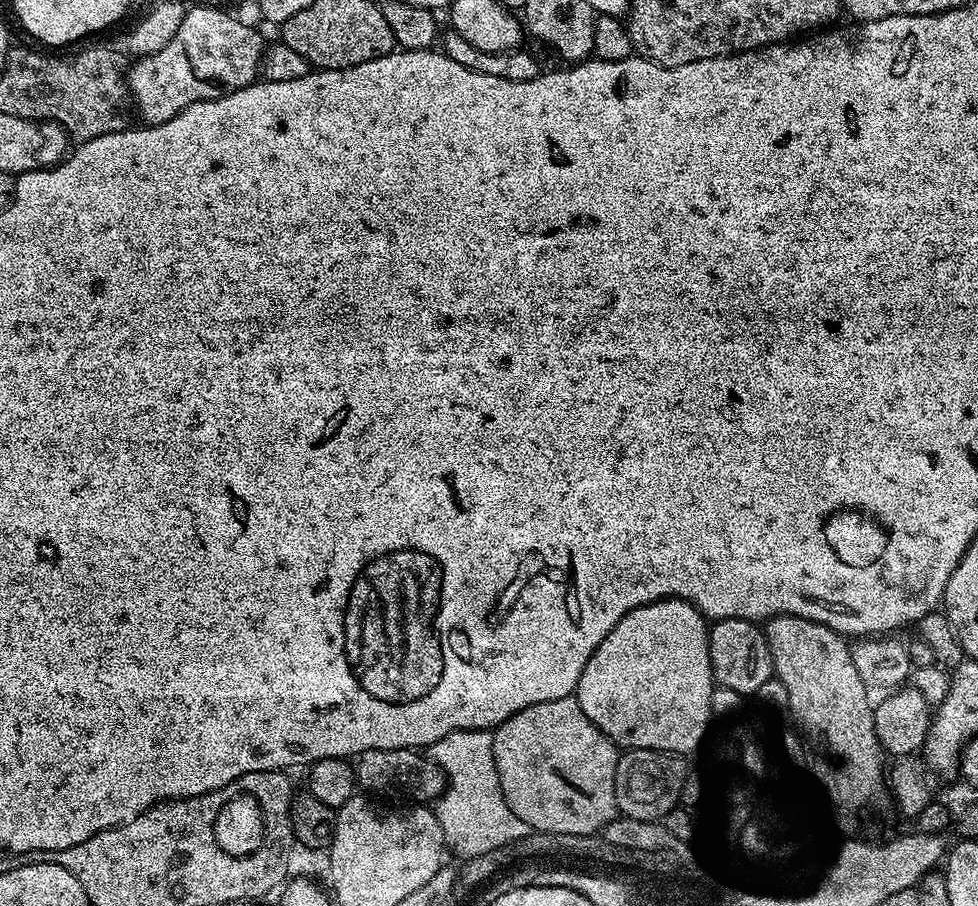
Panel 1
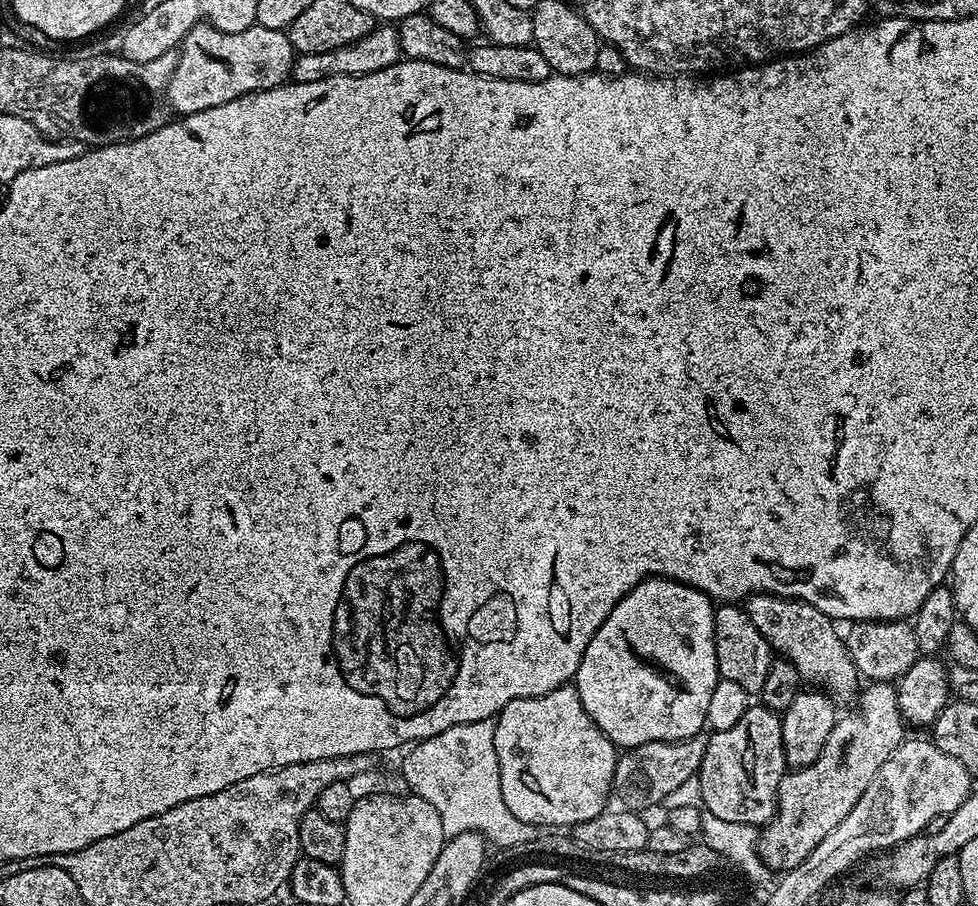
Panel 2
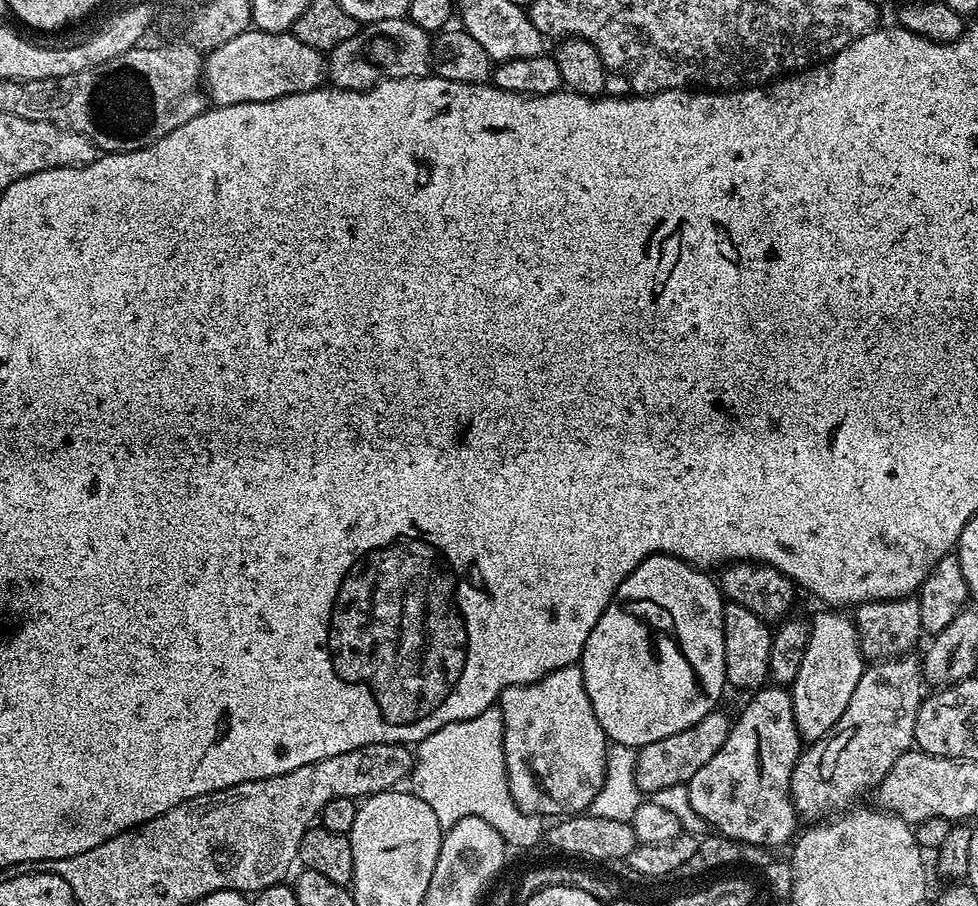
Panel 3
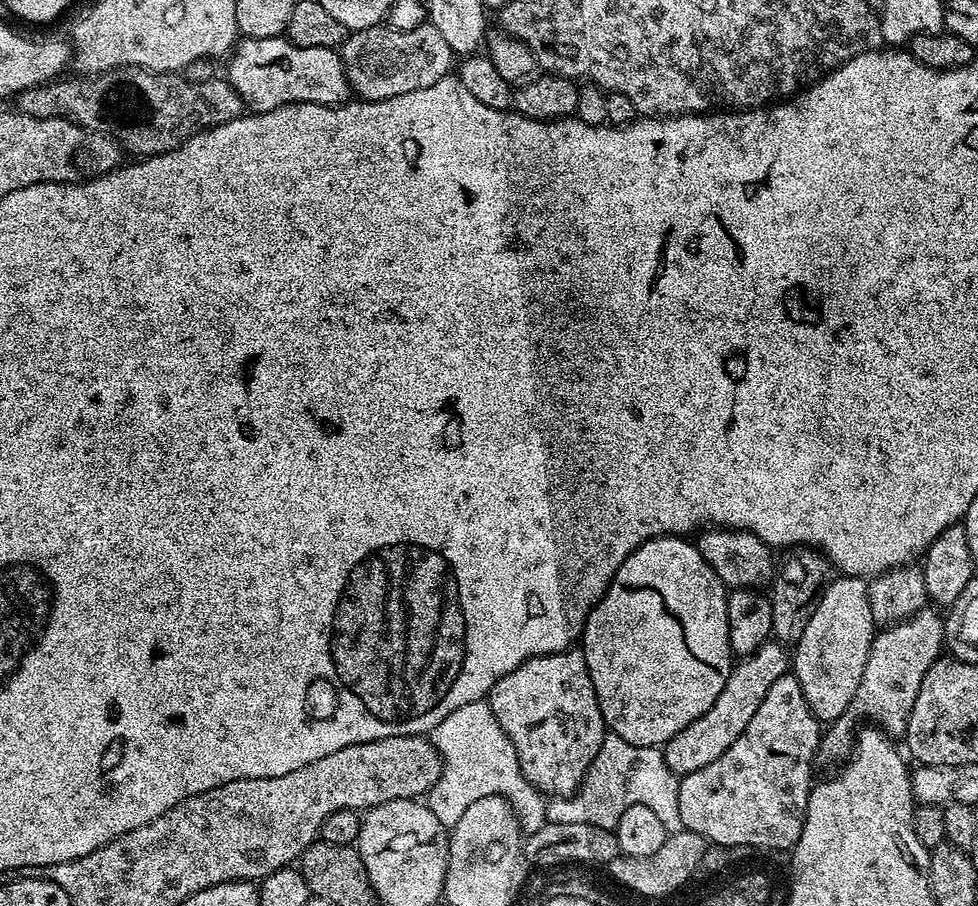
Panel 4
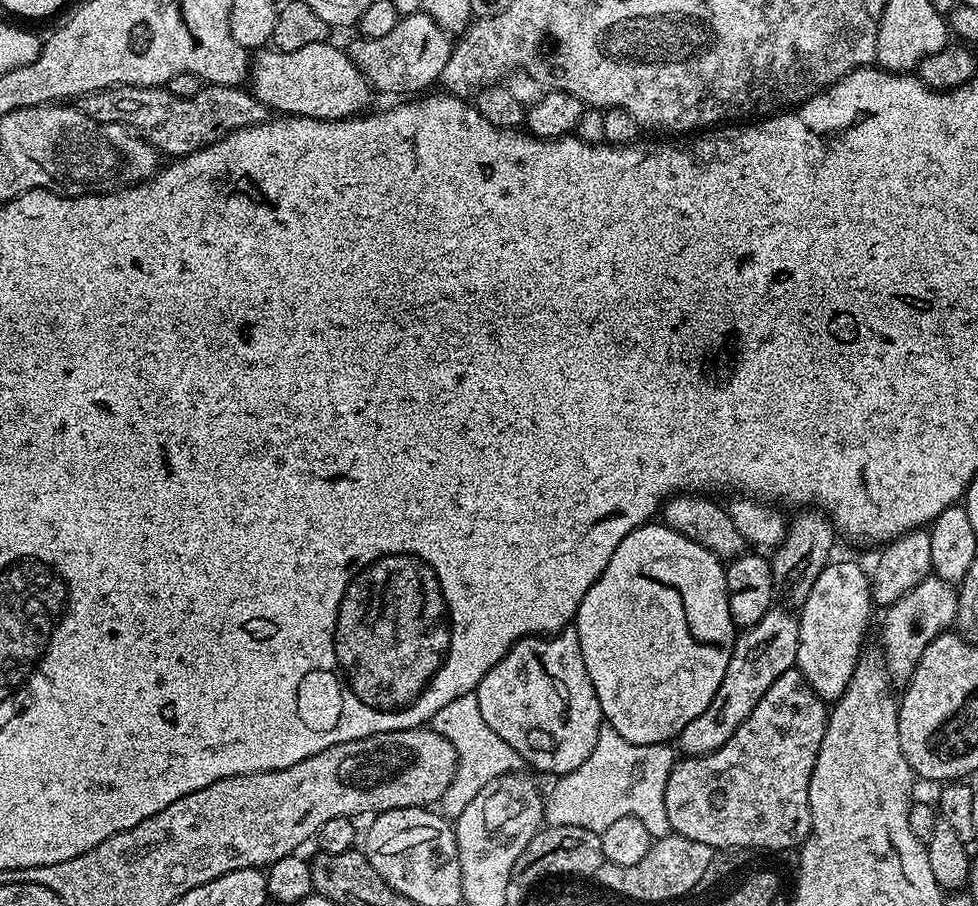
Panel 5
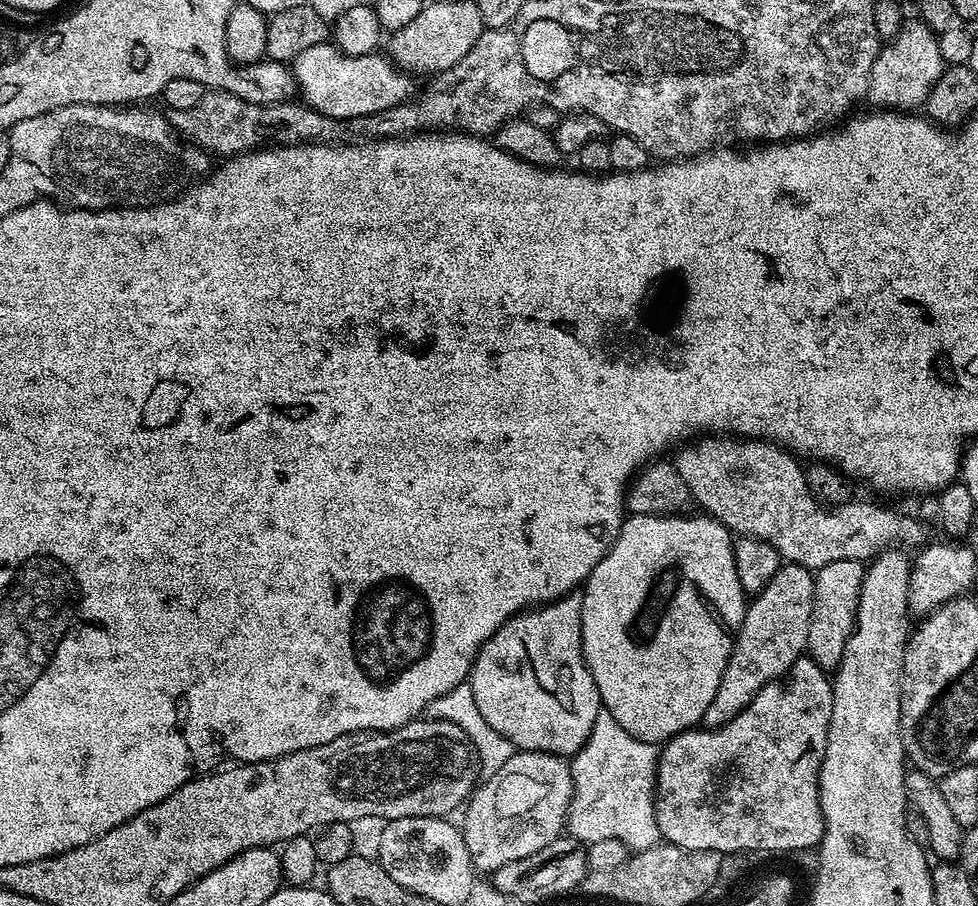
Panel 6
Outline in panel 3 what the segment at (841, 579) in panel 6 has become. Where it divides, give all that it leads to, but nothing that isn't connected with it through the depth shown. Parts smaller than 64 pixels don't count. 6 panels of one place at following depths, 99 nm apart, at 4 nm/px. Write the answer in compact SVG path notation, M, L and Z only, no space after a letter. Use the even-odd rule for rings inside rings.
M838 610L824 611L828 612L818 613L810 622L806 653L802 656L801 669L798 670L795 682L790 685L795 725L798 726L801 739L807 743L820 740L833 728L835 722L845 712L846 706L849 705L850 697L858 686L858 679L861 678L866 667L853 619L838 613L841 612Z

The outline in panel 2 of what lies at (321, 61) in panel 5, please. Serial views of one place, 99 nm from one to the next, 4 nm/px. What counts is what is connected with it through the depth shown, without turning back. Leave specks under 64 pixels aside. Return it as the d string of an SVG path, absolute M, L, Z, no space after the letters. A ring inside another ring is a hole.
M207 22L196 24L178 47L166 103L173 113L189 116L251 92L279 88L292 74L294 49L287 31L255 23L238 33L223 33Z

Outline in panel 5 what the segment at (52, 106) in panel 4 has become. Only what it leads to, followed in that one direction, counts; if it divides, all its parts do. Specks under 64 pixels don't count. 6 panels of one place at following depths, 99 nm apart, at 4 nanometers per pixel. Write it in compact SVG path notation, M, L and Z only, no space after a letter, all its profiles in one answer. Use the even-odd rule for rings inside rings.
M115 84L113 88L103 88L79 97L78 107L92 120L103 124L125 124L137 136L143 138L150 147L155 148L157 153L164 155L165 152L168 158L188 156L192 152L197 152L199 148L218 142L224 136L229 136L234 130L242 130L251 124L263 124L270 116L270 109L262 102L258 102L251 91L231 84L208 84L193 97L176 97L164 86L143 88L134 84Z

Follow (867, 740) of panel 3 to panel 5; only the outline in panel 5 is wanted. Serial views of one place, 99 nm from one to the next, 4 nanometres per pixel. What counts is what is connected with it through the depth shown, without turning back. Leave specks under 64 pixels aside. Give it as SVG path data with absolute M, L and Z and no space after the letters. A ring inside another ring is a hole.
M929 574L902 599L886 608L883 613L884 626L880 630L880 644L884 647L882 655L888 675L897 685L907 685L926 646L930 646L930 642L934 642L940 633L953 627L957 595L957 589L953 585L938 579L935 574Z

